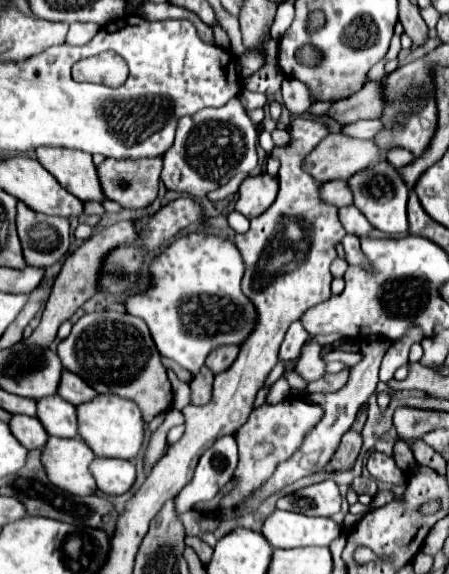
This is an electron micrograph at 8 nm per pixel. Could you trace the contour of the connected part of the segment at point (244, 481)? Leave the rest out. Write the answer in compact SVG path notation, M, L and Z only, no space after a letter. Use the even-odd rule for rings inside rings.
M287 398L279 404L263 404L255 408L249 420L235 432L235 438L239 444L239 466L237 466L235 478L239 482L237 482L237 488L233 488L233 492L229 492L221 500L219 508L237 508L237 504L241 504L241 500L245 500L249 492L259 488L273 474L275 466L281 460L287 460L293 454L293 450L301 446L305 432L309 432L309 428L317 424L321 416L323 416L321 408L317 404L305 402L303 398Z

